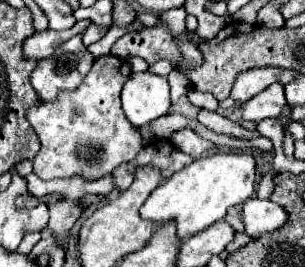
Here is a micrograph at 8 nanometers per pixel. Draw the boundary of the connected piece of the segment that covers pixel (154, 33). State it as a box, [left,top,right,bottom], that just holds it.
[111,23,183,65]

